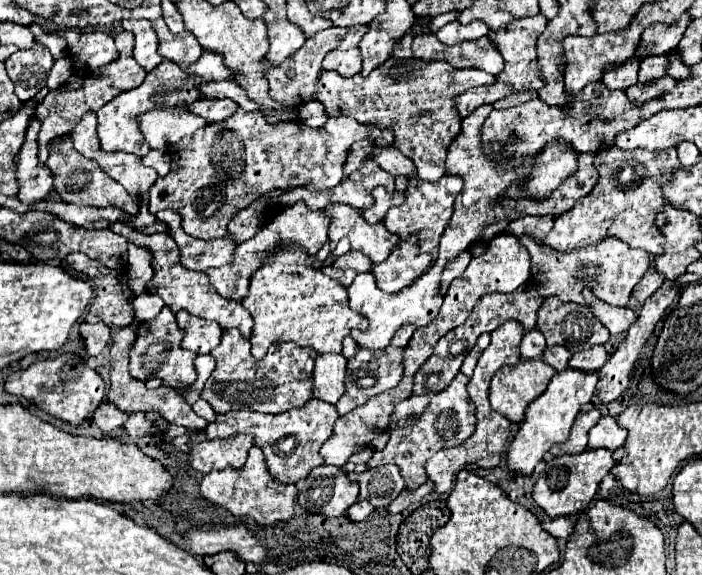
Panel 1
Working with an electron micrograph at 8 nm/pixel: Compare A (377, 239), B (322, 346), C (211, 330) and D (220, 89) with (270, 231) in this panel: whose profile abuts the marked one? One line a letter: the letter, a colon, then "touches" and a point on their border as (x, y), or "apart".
A: touches (329, 224)
B: touches (264, 261)
C: apart
D: apart

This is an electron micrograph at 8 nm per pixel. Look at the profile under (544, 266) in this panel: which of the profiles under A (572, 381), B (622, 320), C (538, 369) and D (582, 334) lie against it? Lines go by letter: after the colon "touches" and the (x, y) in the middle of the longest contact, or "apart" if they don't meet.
A: apart
B: touches (598, 299)
C: apart
D: touches (565, 302)

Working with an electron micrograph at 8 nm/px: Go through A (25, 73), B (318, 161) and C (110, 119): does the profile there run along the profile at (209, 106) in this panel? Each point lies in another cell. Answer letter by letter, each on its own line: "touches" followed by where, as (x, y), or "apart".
A: apart
B: touches (225, 118)
C: touches (190, 103)

